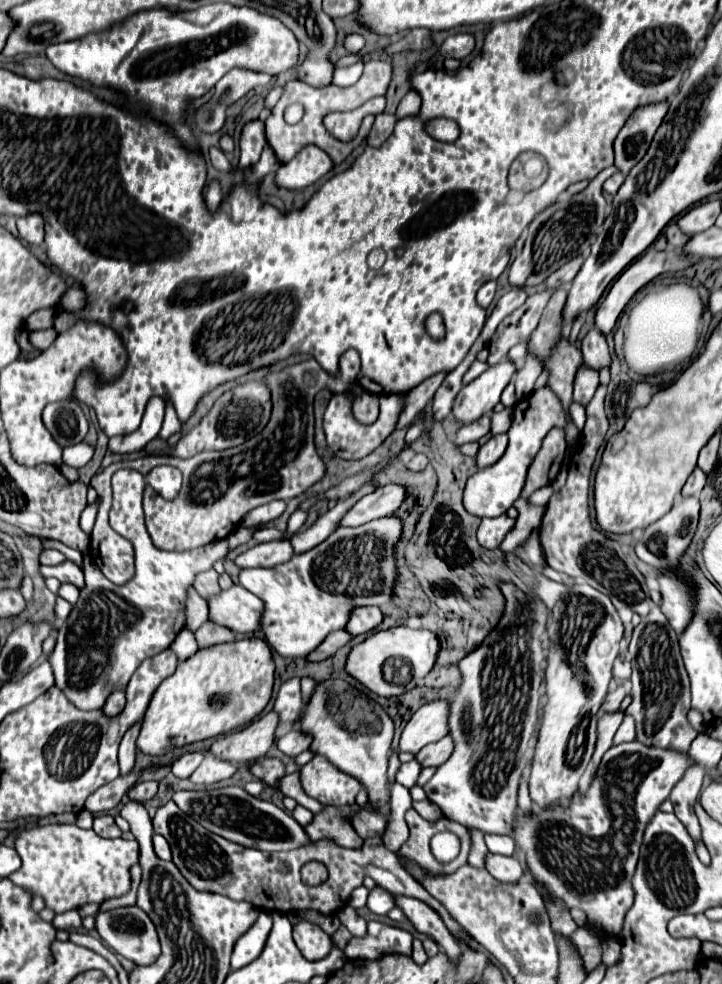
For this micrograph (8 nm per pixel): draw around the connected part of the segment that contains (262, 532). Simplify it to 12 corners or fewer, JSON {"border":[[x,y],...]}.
{"border":[[257,528],[253,532],[255,542],[269,542],[285,538],[275,528]]}

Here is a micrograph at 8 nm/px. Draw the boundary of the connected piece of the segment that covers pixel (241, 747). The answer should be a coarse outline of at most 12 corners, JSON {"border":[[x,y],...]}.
{"border":[[277,714],[217,738],[209,752],[237,766],[273,744]]}

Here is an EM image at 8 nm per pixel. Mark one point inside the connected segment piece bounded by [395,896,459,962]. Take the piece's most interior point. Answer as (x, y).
(425, 919)

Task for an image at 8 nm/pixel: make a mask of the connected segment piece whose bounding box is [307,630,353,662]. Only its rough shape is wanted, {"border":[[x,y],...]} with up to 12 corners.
{"border":[[347,630],[331,632],[307,660],[327,660],[353,636]]}

